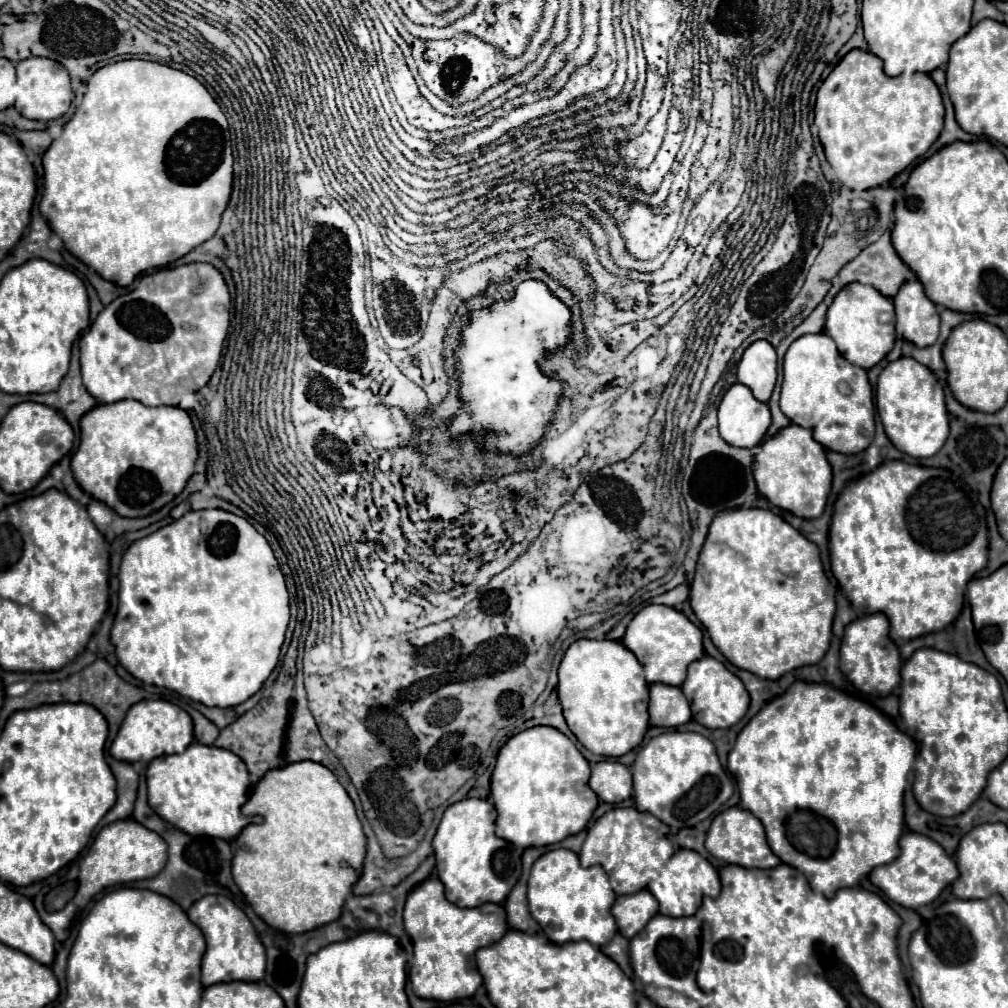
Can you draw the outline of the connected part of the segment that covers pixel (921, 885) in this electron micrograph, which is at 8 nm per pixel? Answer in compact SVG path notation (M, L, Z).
M904 832L900 838L900 856L884 866L878 866L870 872L870 882L880 888L892 902L918 910L920 906L926 906L934 902L940 892L958 878L958 868L956 862L944 852L938 842L930 840L928 836L916 834L916 832Z

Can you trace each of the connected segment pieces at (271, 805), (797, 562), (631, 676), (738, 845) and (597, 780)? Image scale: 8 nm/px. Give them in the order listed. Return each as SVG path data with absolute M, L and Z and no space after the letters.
M294 762L270 770L252 790L252 798L242 806L244 816L262 816L262 824L248 824L234 840L232 874L234 882L252 910L274 930L302 934L334 922L342 914L352 886L362 874L366 856L366 836L356 816L356 808L338 778L322 764Z
M770 510L716 514L698 558L690 604L728 662L758 678L778 680L800 666L818 664L830 646L836 604L828 596L818 546Z
M578 640L558 668L558 698L578 742L598 756L618 758L634 750L648 730L648 682L630 650L616 640Z
M738 806L720 812L712 820L712 826L706 834L706 844L704 846L714 858L718 858L726 864L742 866L742 868L776 868L780 864L780 858L776 858L776 854L772 854L772 850L766 842L762 822L752 812L748 812L744 808L738 808Z
M604 760L592 768L590 788L598 794L600 800L618 804L632 796L632 774L624 764Z

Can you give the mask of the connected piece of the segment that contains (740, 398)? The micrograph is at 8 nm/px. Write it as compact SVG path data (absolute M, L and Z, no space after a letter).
M734 384L718 406L720 436L736 448L754 448L770 426L770 410L744 384Z

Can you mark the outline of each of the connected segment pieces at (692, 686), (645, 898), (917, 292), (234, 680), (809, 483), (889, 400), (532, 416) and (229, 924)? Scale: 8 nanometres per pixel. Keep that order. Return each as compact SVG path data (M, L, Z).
M704 656L688 666L688 678L682 684L682 692L686 694L690 708L692 708L692 718L706 726L706 728L730 728L734 726L748 710L750 696L740 682L738 676L734 676L722 662L714 660L712 656Z
M640 890L628 896L618 896L612 906L612 916L616 918L618 932L628 940L636 936L656 912L658 912L658 902L656 898L652 898L648 890Z
M918 280L906 282L894 298L896 332L918 348L932 346L938 338L940 316Z
M190 510L180 520L156 530L154 534L150 534L142 540L132 542L130 548L122 556L118 580L120 580L118 612L116 612L112 630L110 630L110 640L116 648L118 662L134 678L142 680L144 684L154 684L154 686L174 690L174 692L178 692L178 694L182 694L182 696L186 696L194 702L202 702L204 706L232 708L232 706L238 706L238 704L246 702L250 696L254 696L262 688L266 678L272 674L272 670L278 662L280 648L284 644L284 632L286 632L286 626L288 626L288 620L290 620L288 592L286 592L284 576L278 568L278 562L274 558L274 552L272 552L270 544L244 518L240 518L236 514L230 514L230 512L224 512L224 510Z
M796 424L782 428L776 436L766 440L752 462L758 492L774 506L788 510L800 518L818 518L828 502L832 490L832 468L826 460L824 448L812 438L810 430Z
M898 358L882 370L876 384L876 408L888 440L912 458L934 456L948 438L944 392L934 374L914 358Z
M536 278L520 282L512 298L498 300L490 308L472 310L468 314L468 320L460 332L460 344L454 352L462 402L460 410L450 418L448 424L448 434L454 442L468 434L484 452L500 452L518 458L530 454L538 446L540 438L552 422L552 412L558 406L564 388L564 382L548 378L540 370L540 364L548 354L556 354L572 342L570 320L570 308L560 298L556 298L542 280Z
M208 896L194 902L188 918L202 930L206 938L206 952L202 958L202 986L220 982L260 982L264 978L264 946L258 940L248 916L226 896Z

